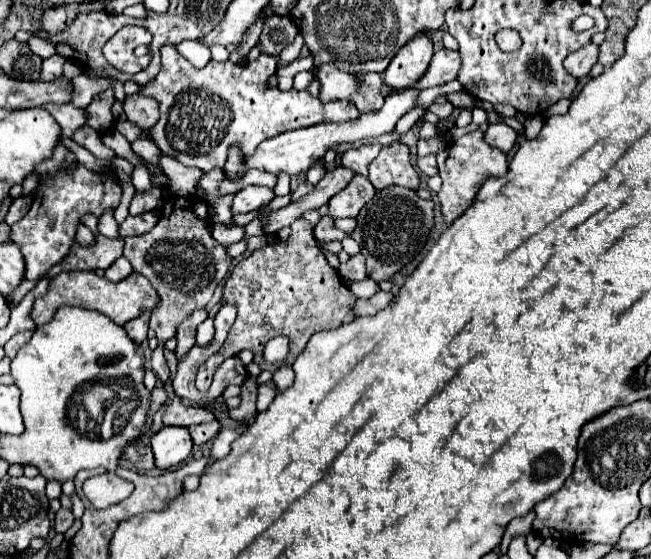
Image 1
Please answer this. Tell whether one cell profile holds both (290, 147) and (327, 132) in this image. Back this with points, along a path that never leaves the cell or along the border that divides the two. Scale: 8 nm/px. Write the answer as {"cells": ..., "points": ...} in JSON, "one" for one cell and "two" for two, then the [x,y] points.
{"cells":"one","points":[[309,142]]}

